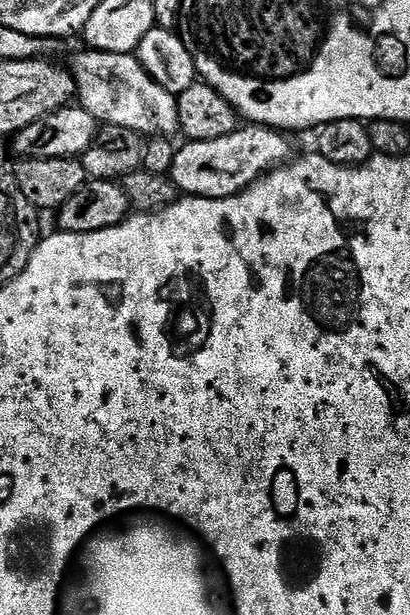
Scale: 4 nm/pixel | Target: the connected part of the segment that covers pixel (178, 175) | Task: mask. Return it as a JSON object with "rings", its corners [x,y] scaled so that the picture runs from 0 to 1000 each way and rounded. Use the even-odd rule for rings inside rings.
{"rings":[[[598,203],[561,220],[524,223],[524,229],[451,229],[444,239],[429,241],[410,289],[444,319],[551,324],[580,317],[593,306],[610,304],[624,291],[707,257],[705,233],[695,226],[702,224],[688,215],[661,207]]]}

